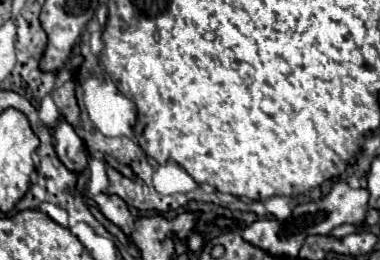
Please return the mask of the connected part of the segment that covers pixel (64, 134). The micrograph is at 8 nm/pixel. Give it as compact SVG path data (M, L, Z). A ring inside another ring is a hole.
M60 119L60 123L54 127L54 149L68 169L84 169L84 143L74 127L64 119Z

